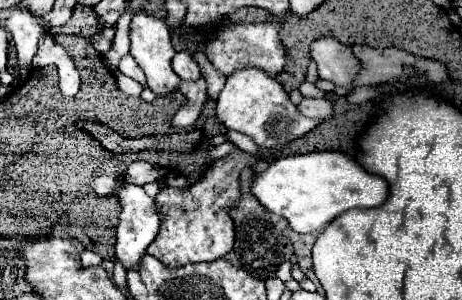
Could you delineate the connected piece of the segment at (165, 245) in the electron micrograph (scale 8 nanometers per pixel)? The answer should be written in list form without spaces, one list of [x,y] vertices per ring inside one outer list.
[[[235,148],[225,158],[211,164],[207,174],[191,188],[163,188],[155,202],[161,212],[161,230],[149,254],[165,266],[183,266],[189,262],[213,262],[233,250],[235,222],[229,210],[239,202],[239,174],[243,168],[255,164],[253,156]]]

